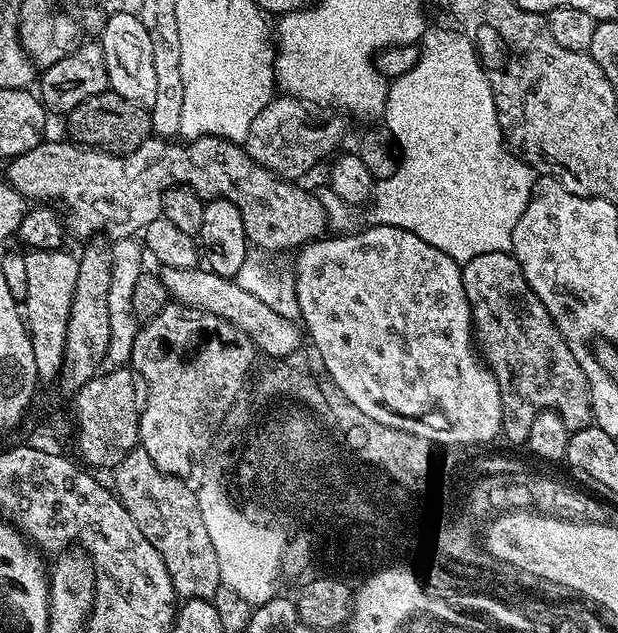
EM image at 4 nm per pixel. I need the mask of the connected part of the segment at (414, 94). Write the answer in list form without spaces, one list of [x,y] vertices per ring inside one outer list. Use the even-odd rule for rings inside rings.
[[[427,28],[420,42],[423,49],[420,49],[417,54],[412,71],[395,77],[389,82],[384,124],[397,139],[400,156],[398,166],[392,176],[375,184],[368,210],[370,209],[371,215],[374,216],[372,218],[373,224],[391,225],[392,227],[400,227],[404,231],[412,231],[412,235],[420,235],[420,239],[424,239],[424,243],[432,243],[432,247],[436,247],[436,251],[444,251],[444,255],[448,255],[453,261],[465,263],[476,259],[476,255],[488,255],[486,249],[490,249],[493,253],[511,252],[513,229],[510,228],[510,225],[516,227],[514,217],[520,219],[518,209],[523,209],[522,201],[530,201],[526,195],[526,185],[534,185],[536,173],[522,160],[521,156],[515,155],[508,148],[498,128],[498,112],[494,110],[492,87],[490,80],[486,77],[486,70],[483,69],[482,62],[478,60],[478,51],[474,48],[473,40],[467,37],[465,32],[457,32],[449,33],[446,29]]]

